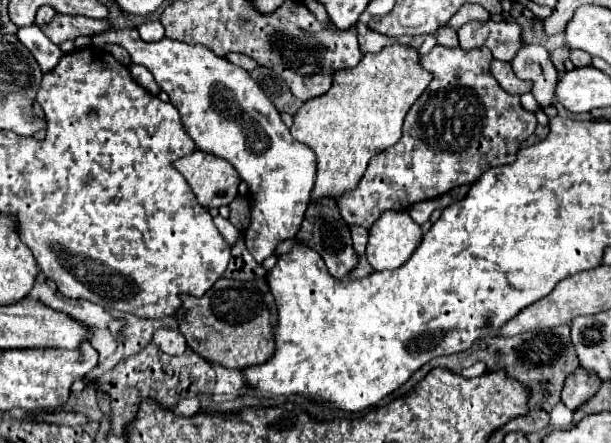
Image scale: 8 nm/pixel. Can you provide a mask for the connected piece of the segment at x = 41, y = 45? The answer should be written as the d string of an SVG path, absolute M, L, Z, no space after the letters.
M37 25L31 27L21 27L17 33L19 41L33 53L33 57L37 59L39 67L43 69L43 73L49 73L61 59L61 49L59 45L53 45L53 41L49 41L41 29Z

